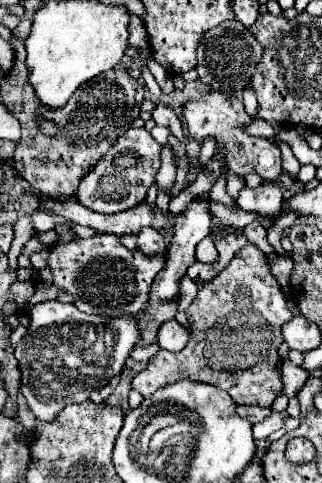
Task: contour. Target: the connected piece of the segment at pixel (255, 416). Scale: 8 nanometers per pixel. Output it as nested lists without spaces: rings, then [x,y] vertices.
[[[238,406],[236,410],[238,410],[238,414],[240,414],[242,418],[246,418],[246,420],[252,422],[252,424],[262,422],[262,420],[268,418],[270,412],[272,412],[270,408],[260,408],[260,406]]]

